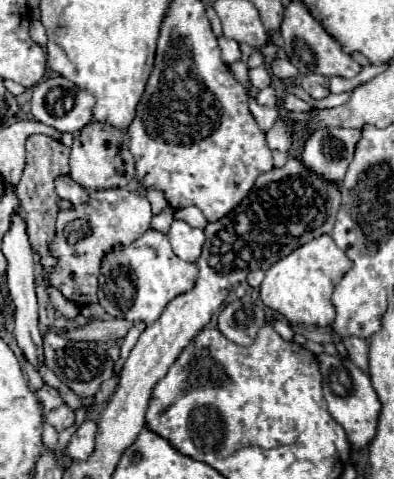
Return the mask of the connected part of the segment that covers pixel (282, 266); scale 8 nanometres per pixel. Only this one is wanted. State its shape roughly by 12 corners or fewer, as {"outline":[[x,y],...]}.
{"outline":[[321,235],[267,269],[265,307],[305,327],[335,319],[349,257]]}

